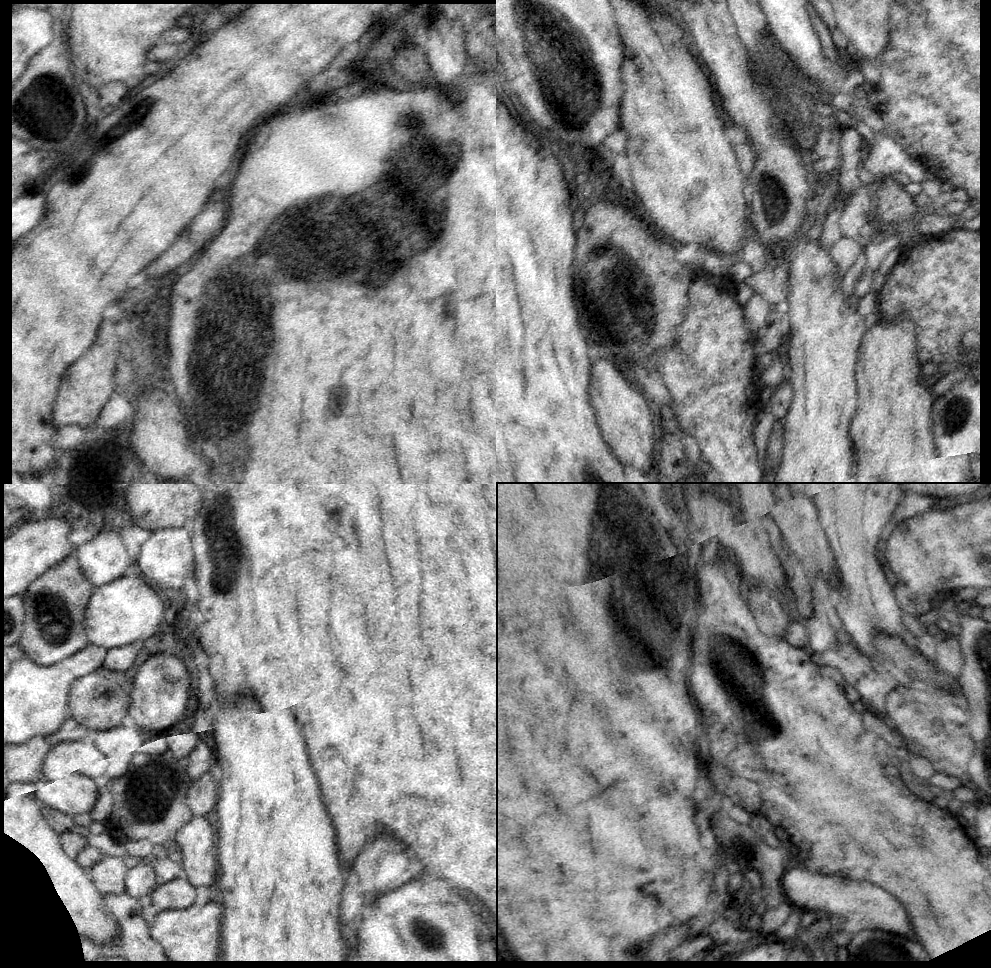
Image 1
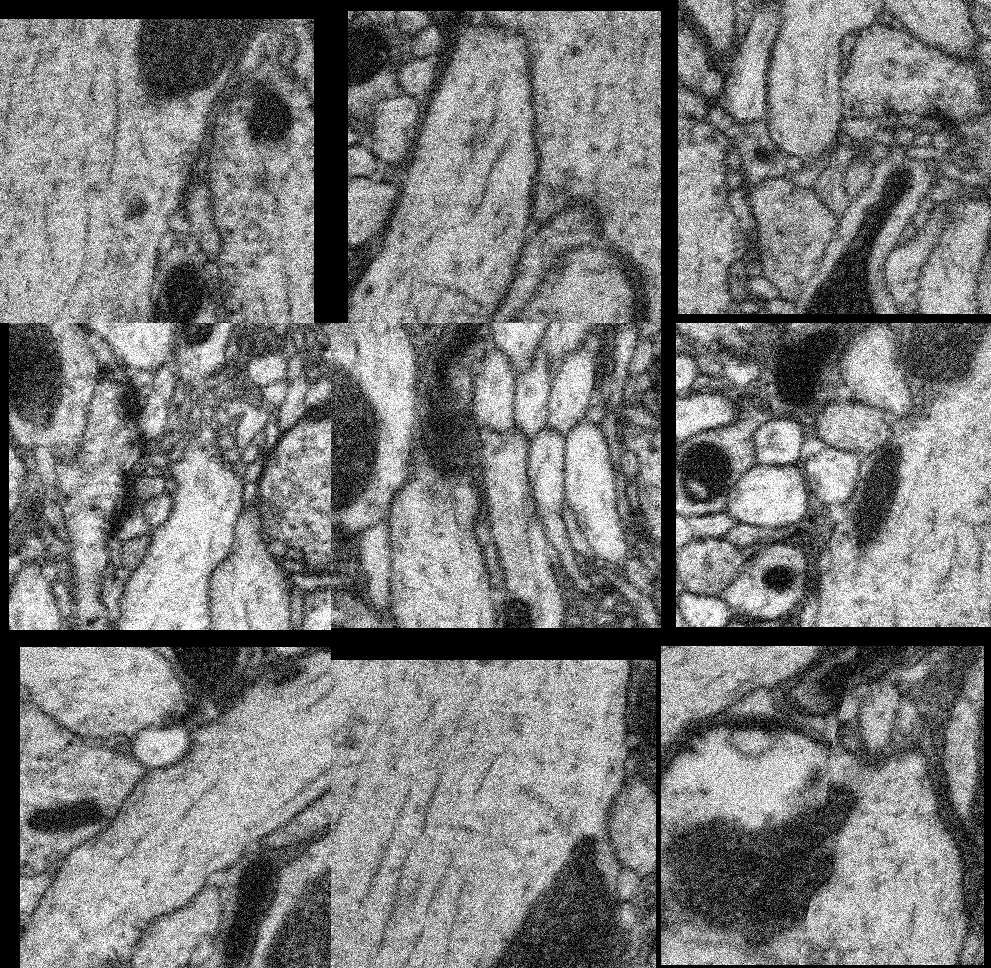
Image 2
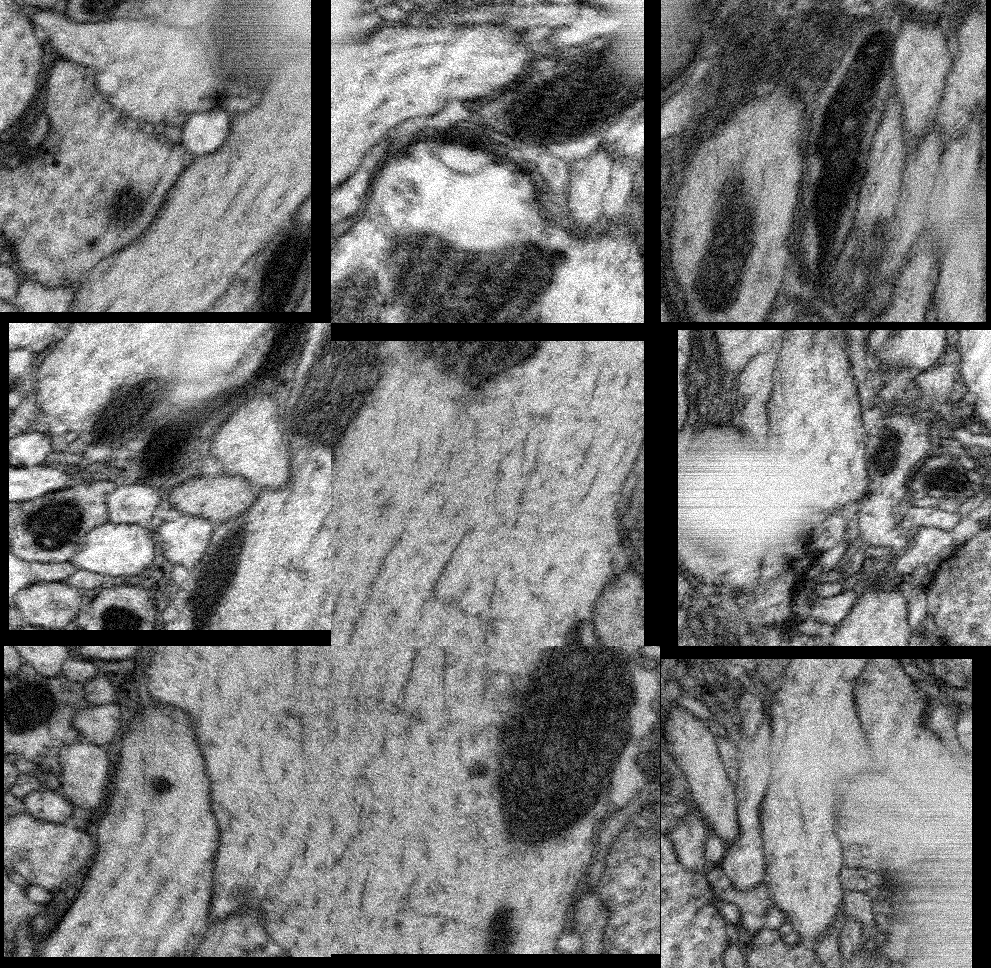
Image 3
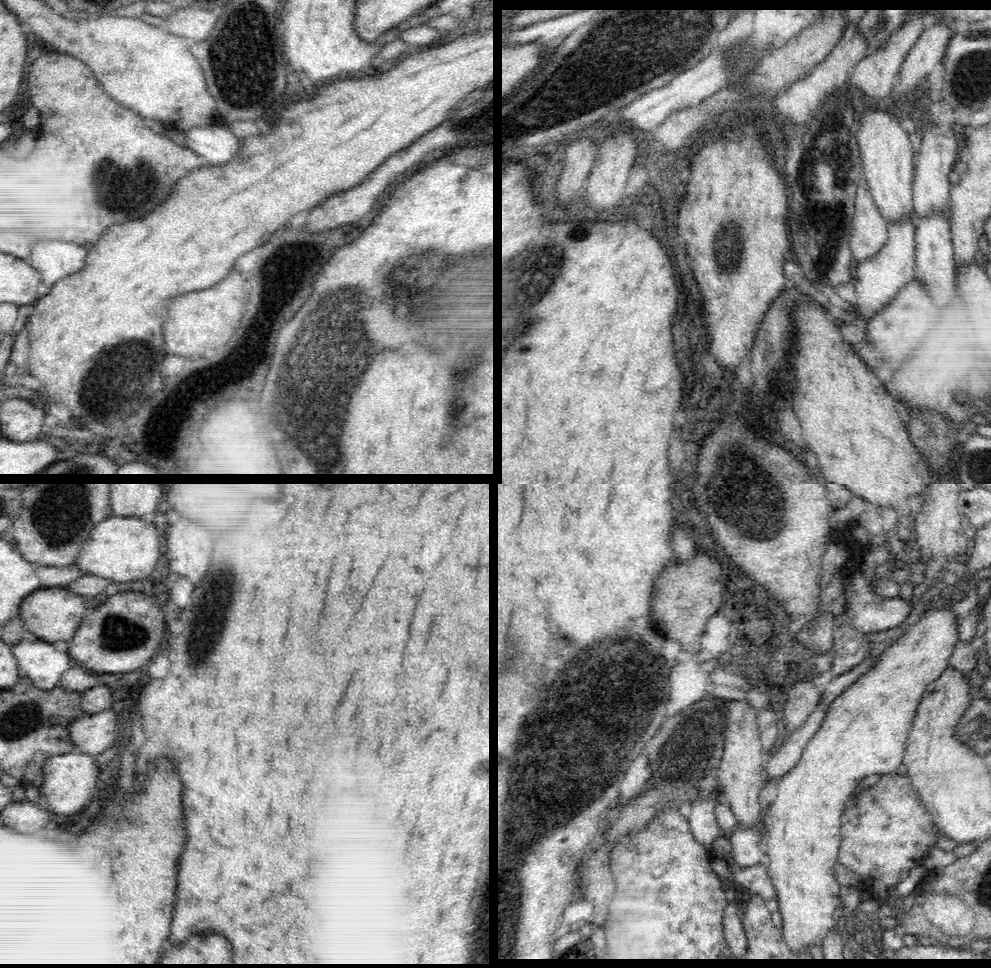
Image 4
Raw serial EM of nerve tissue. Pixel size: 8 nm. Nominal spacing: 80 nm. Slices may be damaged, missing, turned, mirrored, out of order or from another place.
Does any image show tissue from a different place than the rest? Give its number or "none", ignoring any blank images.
none

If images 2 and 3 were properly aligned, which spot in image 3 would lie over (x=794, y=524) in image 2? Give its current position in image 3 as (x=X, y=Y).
(x=137, y=574)

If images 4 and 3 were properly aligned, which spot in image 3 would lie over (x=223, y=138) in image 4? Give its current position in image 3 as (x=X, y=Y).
(x=223, y=127)

